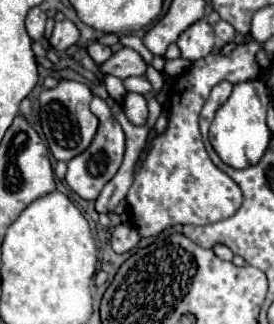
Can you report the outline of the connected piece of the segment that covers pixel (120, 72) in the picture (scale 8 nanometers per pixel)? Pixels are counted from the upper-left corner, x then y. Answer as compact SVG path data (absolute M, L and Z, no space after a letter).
M123 47L117 51L107 63L101 65L101 73L111 73L119 79L127 79L131 75L145 75L147 63L141 59L141 55L135 49Z

